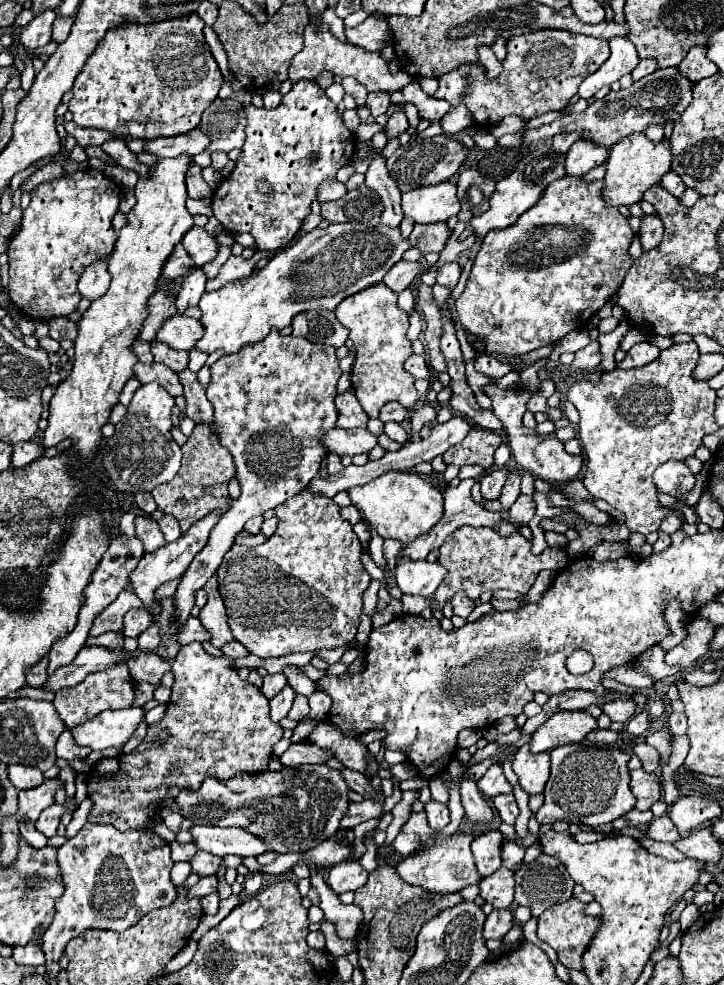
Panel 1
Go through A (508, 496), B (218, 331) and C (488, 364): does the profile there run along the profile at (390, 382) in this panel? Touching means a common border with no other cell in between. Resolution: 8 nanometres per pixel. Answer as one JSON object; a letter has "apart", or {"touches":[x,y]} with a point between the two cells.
{"A":"apart","B":{"touches":[355,293]},"C":"apart"}

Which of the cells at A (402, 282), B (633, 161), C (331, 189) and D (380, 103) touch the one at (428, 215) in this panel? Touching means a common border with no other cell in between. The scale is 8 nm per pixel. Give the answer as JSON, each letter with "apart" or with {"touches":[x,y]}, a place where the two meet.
{"A":"apart","B":"apart","C":"apart","D":"apart"}

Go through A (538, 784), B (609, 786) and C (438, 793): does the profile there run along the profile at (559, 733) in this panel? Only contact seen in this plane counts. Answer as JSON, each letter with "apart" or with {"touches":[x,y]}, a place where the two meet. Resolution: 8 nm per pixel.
{"A":{"touches":[535,753]},"B":{"touches":[567,743]},"C":"apart"}

